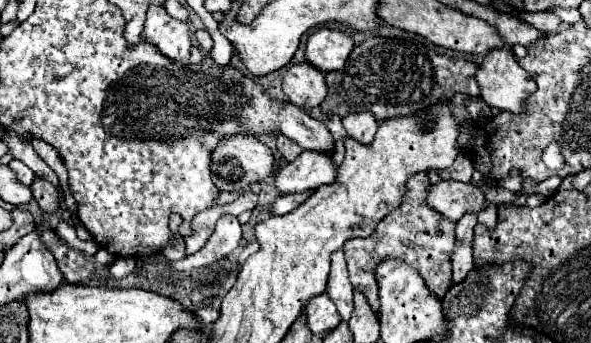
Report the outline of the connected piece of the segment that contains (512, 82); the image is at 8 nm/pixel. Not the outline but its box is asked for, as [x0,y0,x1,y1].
[475,47,535,113]

